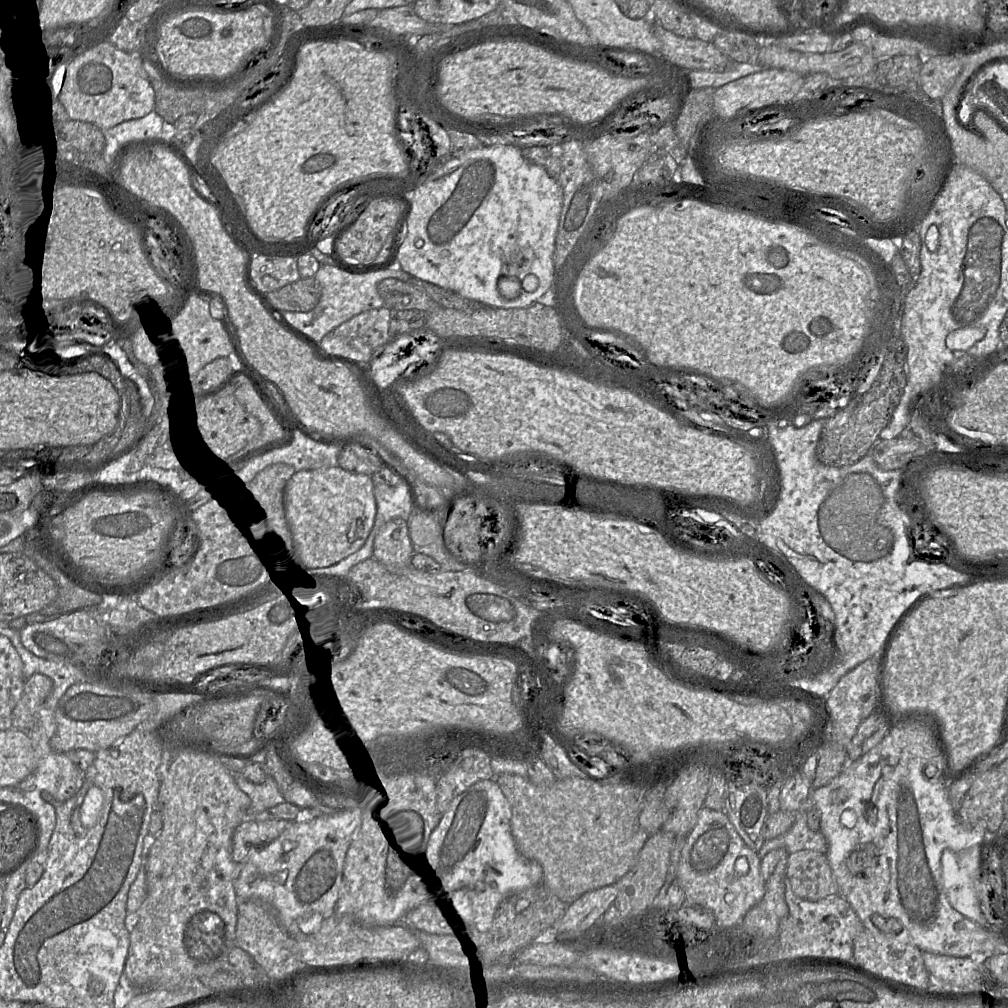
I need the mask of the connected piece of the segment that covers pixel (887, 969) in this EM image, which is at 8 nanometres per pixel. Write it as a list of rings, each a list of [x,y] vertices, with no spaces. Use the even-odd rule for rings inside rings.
[[[866,919],[862,920],[862,929],[854,940],[853,960],[862,967],[894,982],[930,989],[930,975],[925,968],[922,953],[911,943],[904,927],[900,933],[884,932],[874,926],[871,919]]]

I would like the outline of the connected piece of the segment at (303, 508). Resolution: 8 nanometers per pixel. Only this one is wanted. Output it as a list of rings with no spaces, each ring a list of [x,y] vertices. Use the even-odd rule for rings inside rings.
[[[339,466],[295,471],[283,494],[286,526],[292,533],[300,555],[309,564],[334,565],[358,551],[374,527],[376,501],[370,475],[347,471]]]

